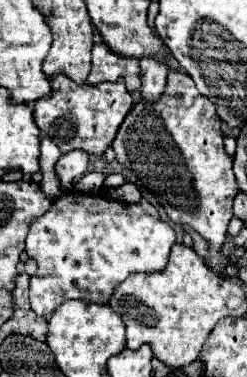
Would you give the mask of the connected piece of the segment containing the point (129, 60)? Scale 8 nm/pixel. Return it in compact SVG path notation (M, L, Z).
M97 43L93 47L93 61L91 61L91 73L87 77L87 83L97 85L103 81L117 81L119 77L125 79L125 85L129 91L139 91L141 79L137 75L137 59L135 57L121 57L115 51L111 51L105 43Z

